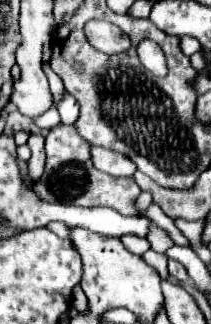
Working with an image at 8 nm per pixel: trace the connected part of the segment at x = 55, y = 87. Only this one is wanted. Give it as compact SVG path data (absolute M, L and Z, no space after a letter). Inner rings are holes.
M48 64L44 66L44 72L46 72L46 76L48 76L50 90L52 90L52 94L54 94L54 104L58 104L60 98L62 98L62 92L64 92L64 84L62 84L62 80L52 72L52 68L50 68Z

